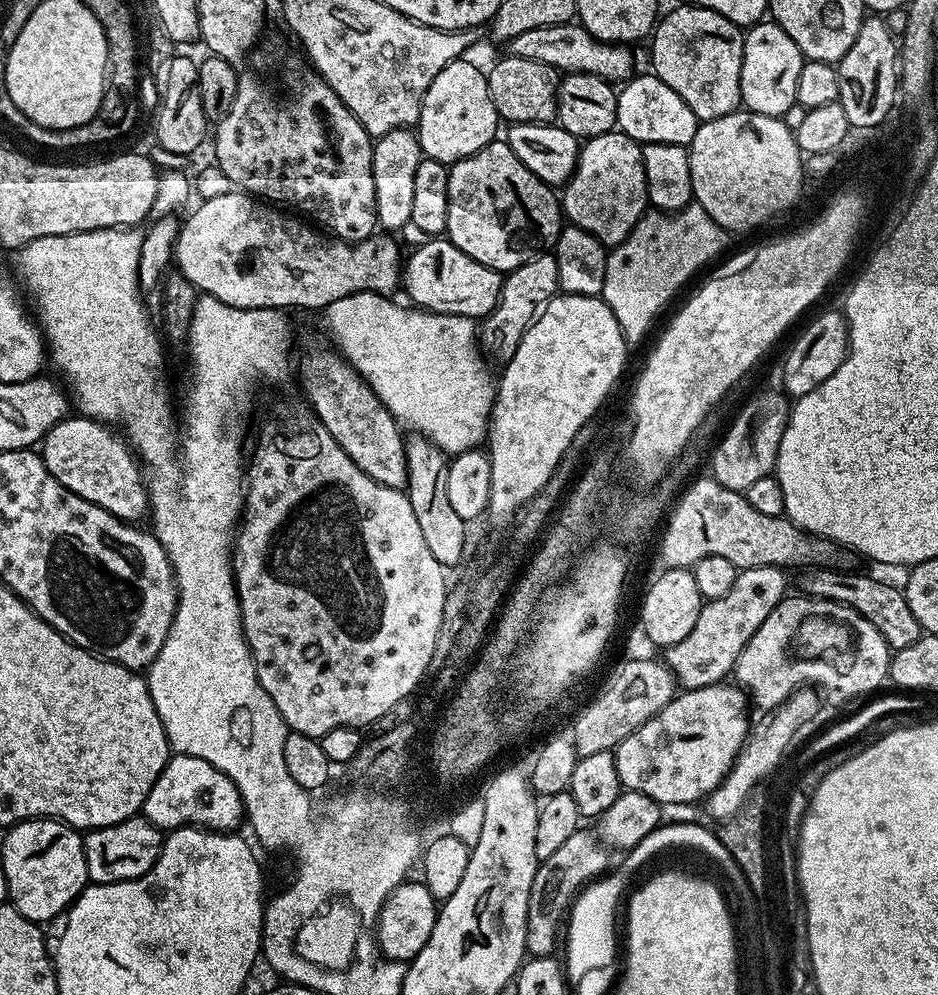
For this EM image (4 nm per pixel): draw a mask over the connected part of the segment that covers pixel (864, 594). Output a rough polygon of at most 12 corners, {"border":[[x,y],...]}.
{"border":[[832,566],[805,571],[799,591],[858,610],[905,648],[922,635],[903,591]]}

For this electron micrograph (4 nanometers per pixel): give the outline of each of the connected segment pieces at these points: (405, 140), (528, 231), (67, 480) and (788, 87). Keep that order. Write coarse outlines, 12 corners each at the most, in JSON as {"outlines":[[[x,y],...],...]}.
{"outlines":[[[412,128],[372,145],[376,223],[407,229],[422,159]],[[497,138],[449,167],[446,238],[510,273],[562,200]],[[72,414],[38,451],[62,486],[120,520],[150,512],[133,449]],[[774,22],[744,32],[740,103],[781,118],[805,58]]]}

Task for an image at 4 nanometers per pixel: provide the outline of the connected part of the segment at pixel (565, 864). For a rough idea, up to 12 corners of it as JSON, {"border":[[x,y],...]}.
{"border":[[595,831],[539,861],[526,952],[552,956],[573,900],[609,871]]}

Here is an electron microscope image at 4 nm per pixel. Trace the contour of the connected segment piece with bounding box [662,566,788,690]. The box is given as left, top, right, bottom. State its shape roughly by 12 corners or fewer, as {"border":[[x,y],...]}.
{"border":[[741,568],[663,653],[681,689],[727,681],[786,595],[785,569]]}

